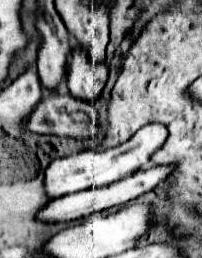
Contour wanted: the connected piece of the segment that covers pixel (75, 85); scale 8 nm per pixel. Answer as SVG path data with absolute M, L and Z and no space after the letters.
M75 44L67 64L67 82L69 92L75 98L93 102L107 82L107 64L89 62L89 54L85 54L85 48L81 44Z

